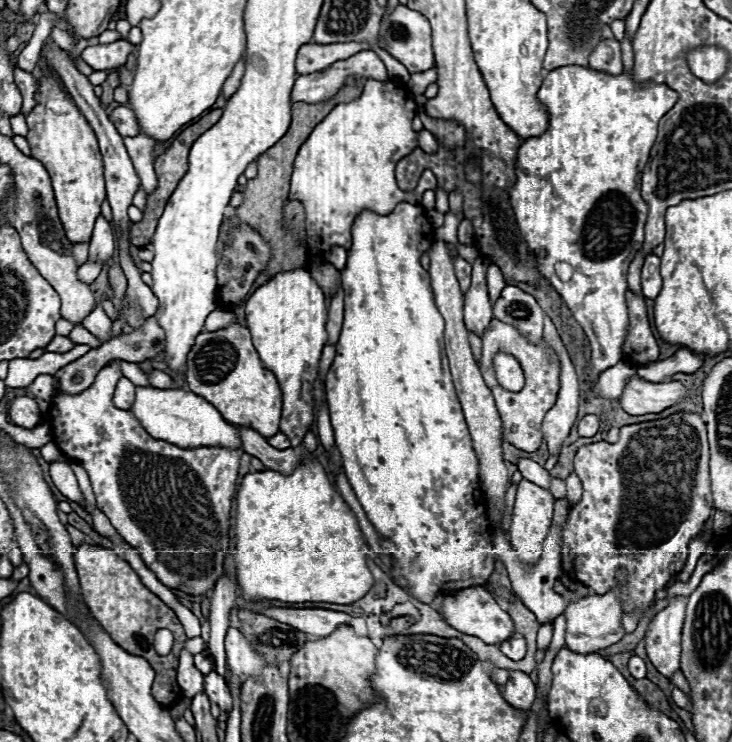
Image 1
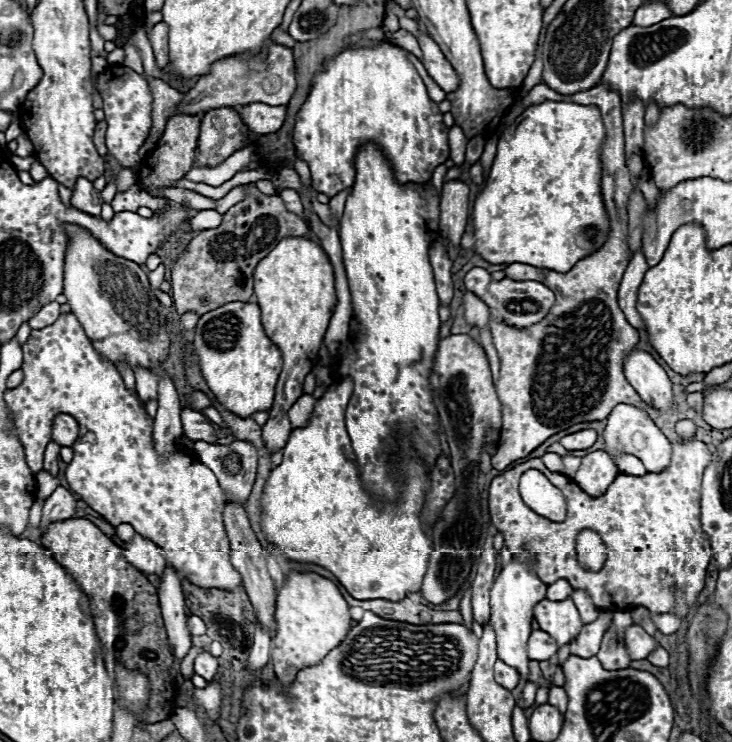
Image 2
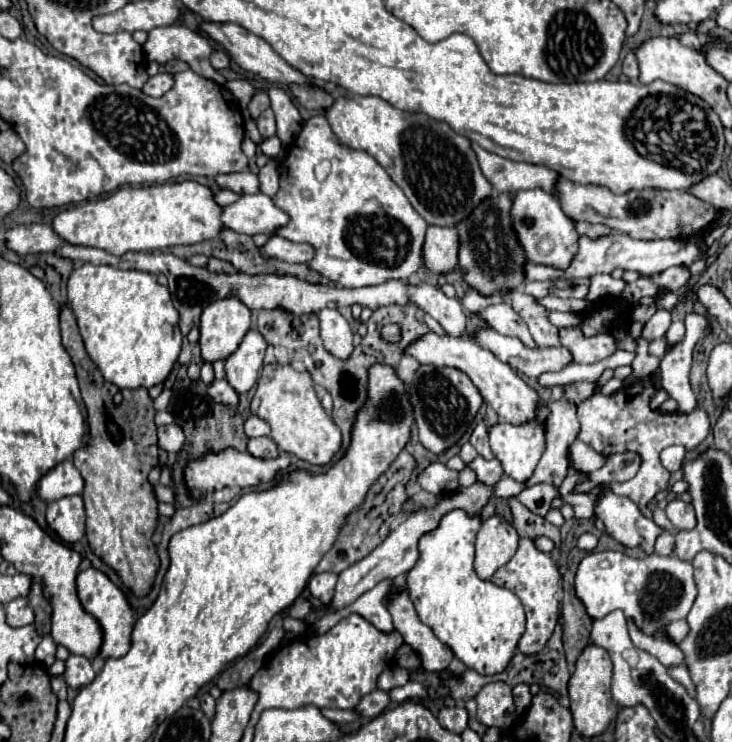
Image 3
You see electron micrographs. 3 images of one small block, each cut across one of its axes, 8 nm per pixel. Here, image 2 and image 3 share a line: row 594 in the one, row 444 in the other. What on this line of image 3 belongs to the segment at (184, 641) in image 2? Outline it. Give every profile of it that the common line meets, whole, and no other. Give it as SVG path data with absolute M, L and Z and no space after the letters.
M176 424L160 426L158 428L158 444L166 452L180 452L184 446L184 432Z

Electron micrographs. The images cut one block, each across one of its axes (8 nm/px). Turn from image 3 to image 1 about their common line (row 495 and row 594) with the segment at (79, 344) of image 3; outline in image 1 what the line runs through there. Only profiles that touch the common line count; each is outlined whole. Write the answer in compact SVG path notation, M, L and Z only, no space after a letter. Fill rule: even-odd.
M84 544L76 548L76 572L80 578L82 598L90 608L92 616L100 622L100 626L110 634L110 638L122 646L128 654L142 656L150 662L156 670L156 678L152 684L152 694L160 704L172 704L180 698L180 686L176 684L176 670L178 670L178 656L182 644L186 642L184 628L176 614L158 598L154 596L138 578L138 574L130 568L130 564L120 558L114 551ZM160 628L168 628L174 632L174 646L168 656L158 656L154 650L154 634Z

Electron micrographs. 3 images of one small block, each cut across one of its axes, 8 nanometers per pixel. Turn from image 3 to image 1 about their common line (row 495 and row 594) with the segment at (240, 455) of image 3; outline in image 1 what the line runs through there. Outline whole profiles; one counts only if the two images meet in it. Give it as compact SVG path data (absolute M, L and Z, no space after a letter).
M114 360L98 372L94 384L84 392L56 394L50 404L54 442L66 458L80 464L88 472L98 508L110 518L112 526L124 536L130 548L140 554L156 578L164 586L178 588L192 596L206 594L214 590L220 580L224 558L230 550L230 512L238 486L242 452L222 446L180 448L166 440L152 438L130 410L120 410L112 404L114 388L120 378L120 360Z

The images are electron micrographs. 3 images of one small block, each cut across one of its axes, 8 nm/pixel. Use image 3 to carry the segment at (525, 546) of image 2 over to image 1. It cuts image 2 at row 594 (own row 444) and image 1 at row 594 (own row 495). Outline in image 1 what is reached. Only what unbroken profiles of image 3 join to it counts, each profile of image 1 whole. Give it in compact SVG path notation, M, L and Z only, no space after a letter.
M678 412L664 420L628 424L620 428L620 440L614 444L594 442L576 452L576 474L582 480L582 498L570 508L562 524L562 570L576 582L588 586L594 594L606 594L616 588L616 572L626 570L628 588L620 588L620 602L626 614L638 610L638 618L652 606L656 594L682 570L688 544L704 530L712 514L712 494L708 476L708 438L700 414Z

